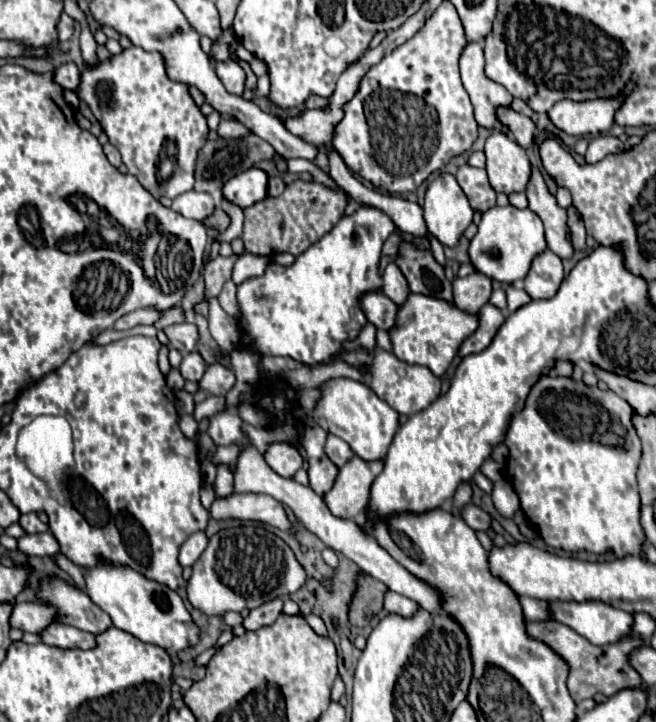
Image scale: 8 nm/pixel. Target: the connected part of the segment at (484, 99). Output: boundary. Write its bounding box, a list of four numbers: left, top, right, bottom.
[460,42,512,132]

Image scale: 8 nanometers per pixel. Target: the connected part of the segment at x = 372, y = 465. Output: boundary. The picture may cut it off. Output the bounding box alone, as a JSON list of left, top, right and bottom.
[324,456,384,522]

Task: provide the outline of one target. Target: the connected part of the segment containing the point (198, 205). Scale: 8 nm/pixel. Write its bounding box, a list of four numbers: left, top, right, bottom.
[172,190,214,220]

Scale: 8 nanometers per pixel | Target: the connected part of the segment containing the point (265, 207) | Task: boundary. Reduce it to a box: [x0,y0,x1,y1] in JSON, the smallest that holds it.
[244,180,348,256]

